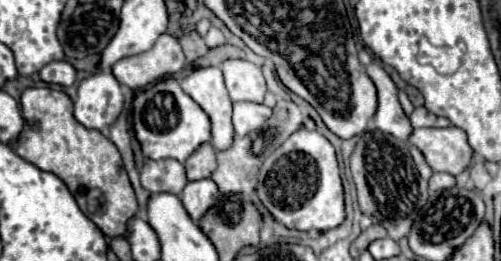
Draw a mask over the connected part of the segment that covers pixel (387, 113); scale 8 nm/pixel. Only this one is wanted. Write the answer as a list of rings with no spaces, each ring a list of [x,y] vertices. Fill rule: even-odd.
[[[371,63],[367,67],[367,75],[377,87],[377,111],[373,117],[377,129],[381,129],[383,133],[391,133],[397,139],[407,141],[409,135],[413,133],[413,127],[397,99],[395,83],[391,81],[391,77],[383,71],[379,63]]]

